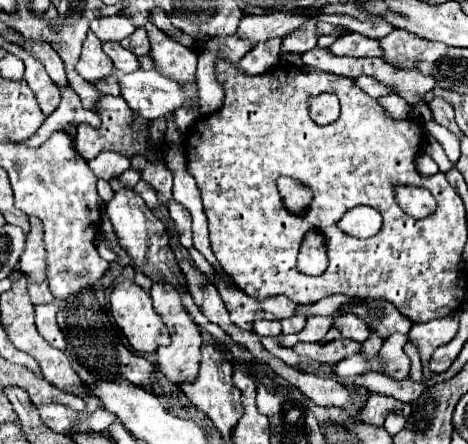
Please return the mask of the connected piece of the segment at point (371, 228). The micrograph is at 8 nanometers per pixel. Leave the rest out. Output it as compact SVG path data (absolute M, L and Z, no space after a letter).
M357 206L339 220L339 228L345 234L357 238L369 238L375 236L375 232L381 228L381 214L369 206Z

